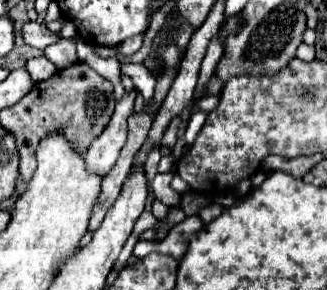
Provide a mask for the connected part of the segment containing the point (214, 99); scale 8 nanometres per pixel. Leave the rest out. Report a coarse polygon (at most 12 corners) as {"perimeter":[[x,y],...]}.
{"perimeter":[[211,94],[193,102],[195,110],[213,112],[219,96]]}

